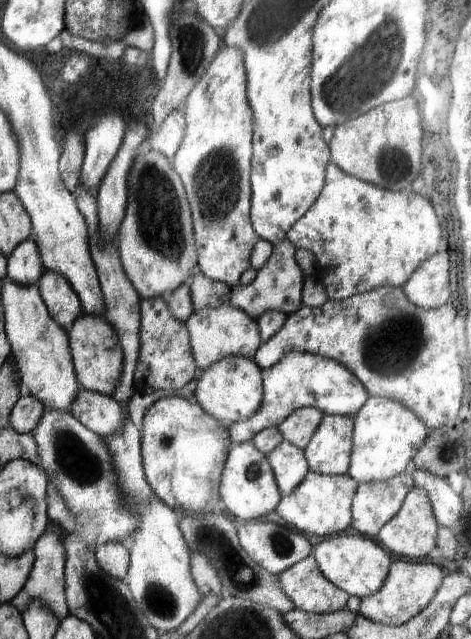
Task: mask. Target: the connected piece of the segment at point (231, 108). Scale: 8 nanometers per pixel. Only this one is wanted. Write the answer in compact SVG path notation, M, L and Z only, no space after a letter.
M222 47L221 51L212 59L212 63L206 73L200 77L200 81L194 85L194 89L190 91L186 103L183 108L184 121L186 123L186 129L184 129L184 137L182 137L182 143L178 147L178 151L171 160L173 169L178 173L178 177L182 183L184 183L184 189L186 189L186 196L190 201L190 209L192 209L192 233L195 239L195 248L197 255L197 271L196 273L203 274L204 276L212 279L214 282L221 282L228 285L230 288L240 284L240 277L242 273L250 268L250 255L253 251L253 247L258 243L259 236L254 231L251 218L251 184L250 184L250 167L251 158L253 153L252 147L252 111L248 107L248 99L246 99L246 71L244 71L244 62L242 57L244 53L236 47Z

